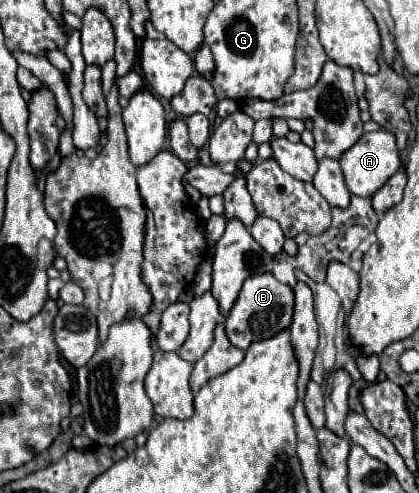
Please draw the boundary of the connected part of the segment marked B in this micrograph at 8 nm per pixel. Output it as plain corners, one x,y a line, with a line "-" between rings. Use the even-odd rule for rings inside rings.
272,273
252,275
244,281
240,297
226,317
226,333
232,345
246,349
254,341
270,339
272,335
278,335
280,331
288,329
292,323
292,315
294,315
292,287
286,283
280,283
-
260,323
262,323
262,335
260,335

